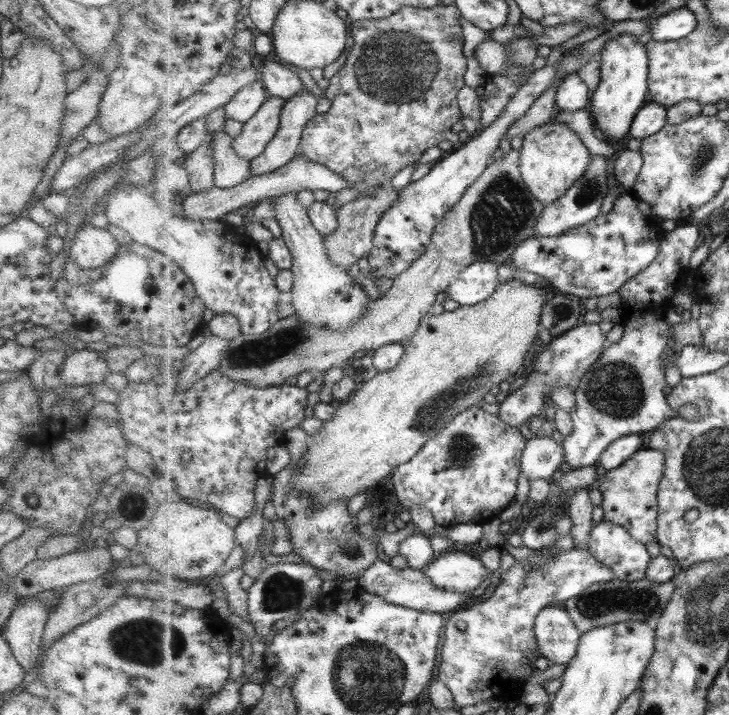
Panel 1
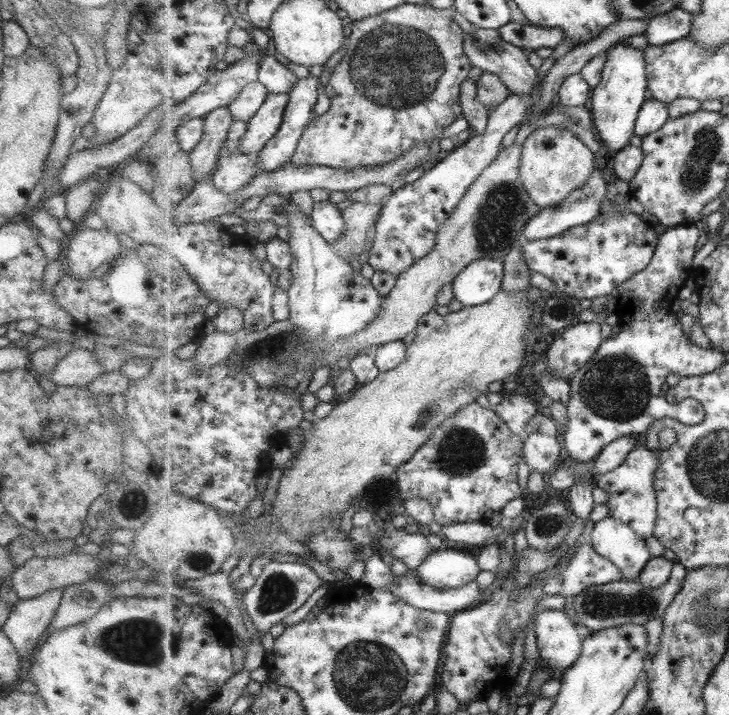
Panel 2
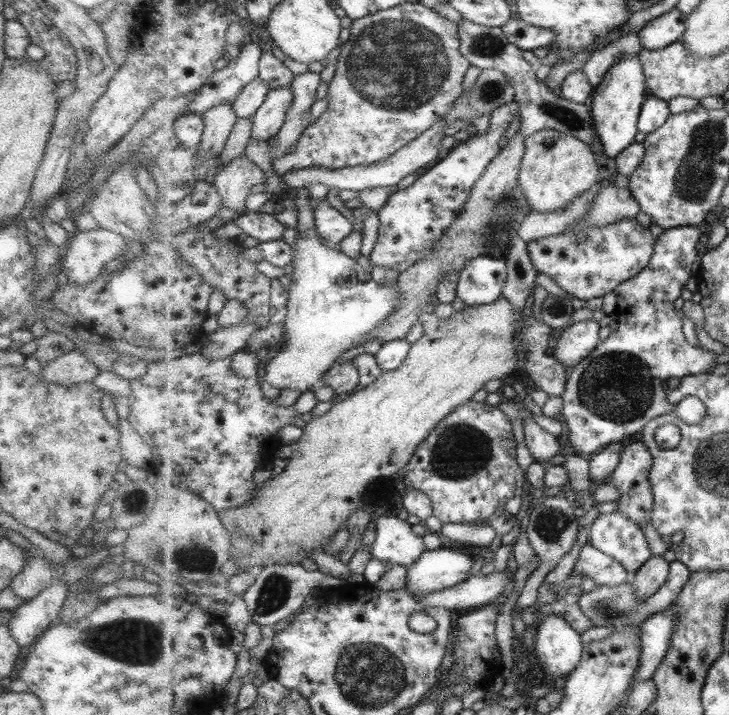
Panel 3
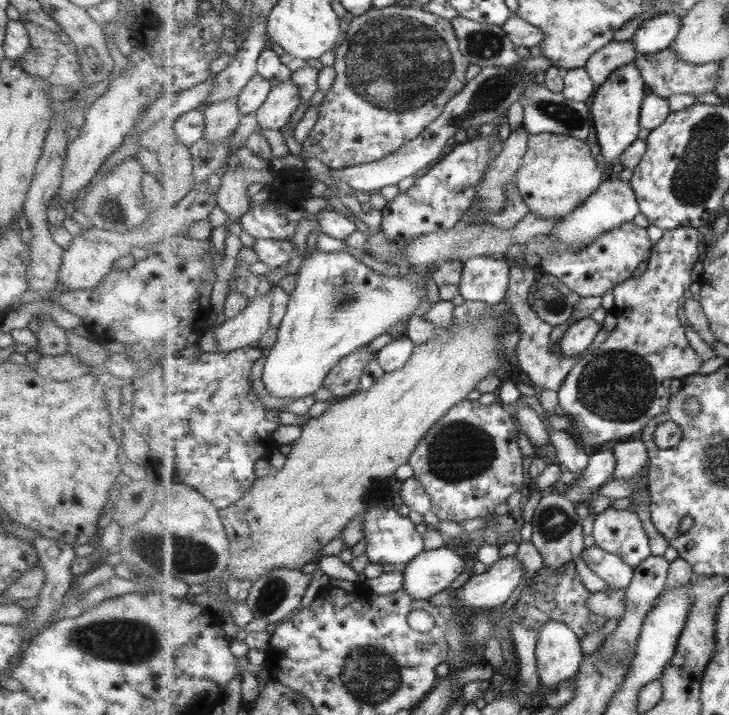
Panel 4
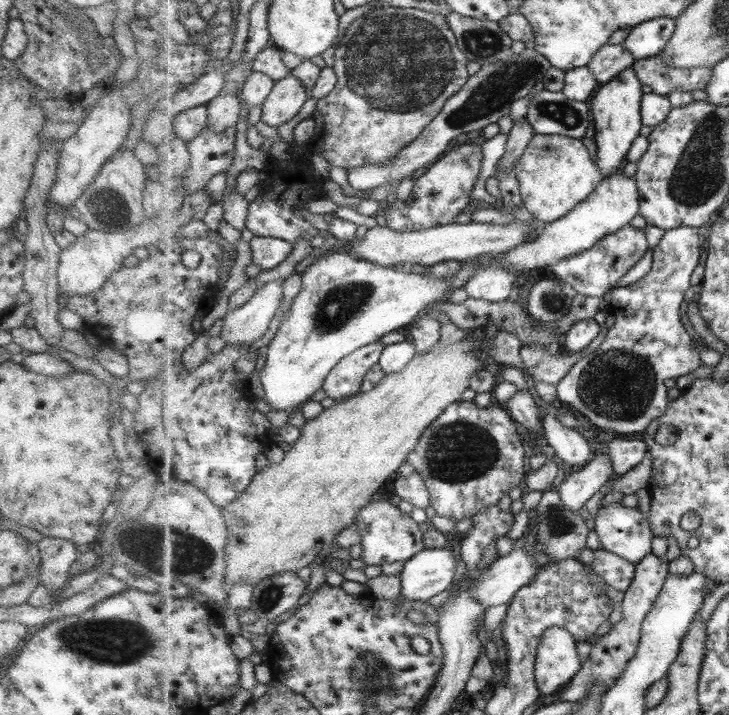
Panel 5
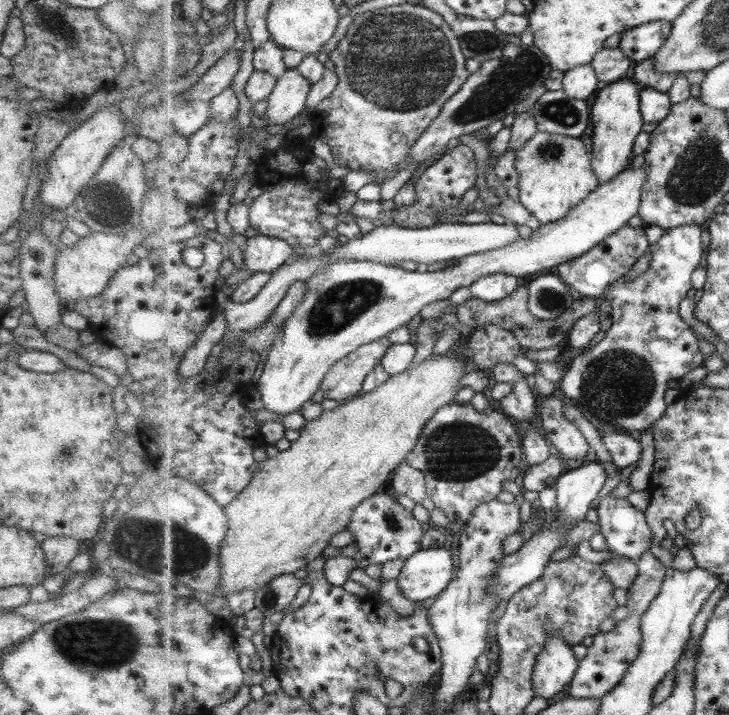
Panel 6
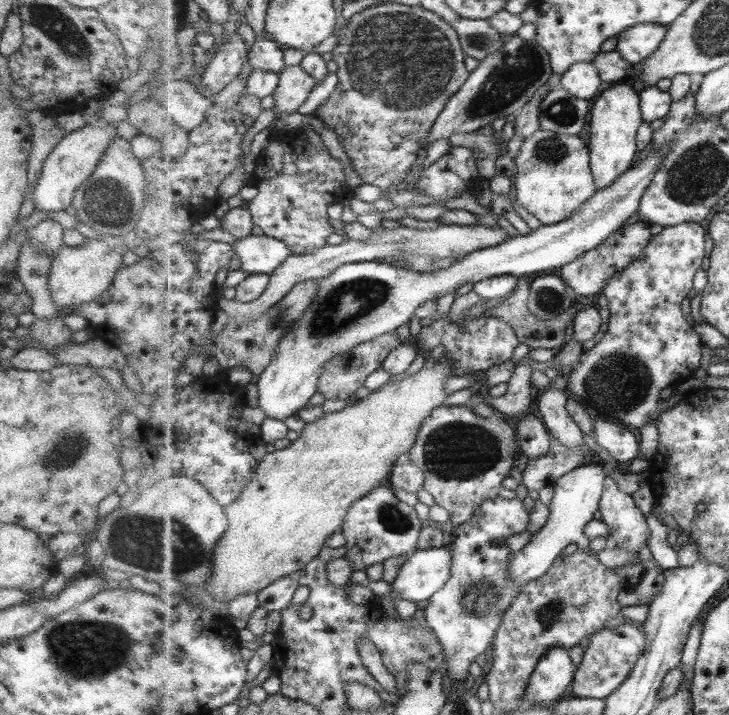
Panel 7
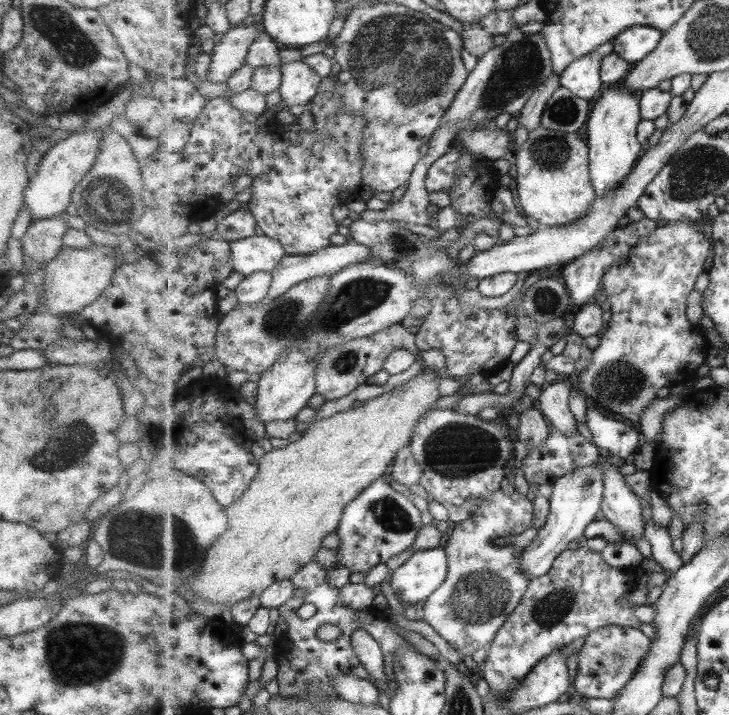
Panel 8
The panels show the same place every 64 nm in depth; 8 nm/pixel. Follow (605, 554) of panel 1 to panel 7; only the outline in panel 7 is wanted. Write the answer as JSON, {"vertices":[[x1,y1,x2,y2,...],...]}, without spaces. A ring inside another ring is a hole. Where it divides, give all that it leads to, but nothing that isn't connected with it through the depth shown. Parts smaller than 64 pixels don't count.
{"vertices":[[609,479,600,503,602,521,609,527,609,544,639,554,651,539,648,518,637,508,633,496,621,492,619,484]]}

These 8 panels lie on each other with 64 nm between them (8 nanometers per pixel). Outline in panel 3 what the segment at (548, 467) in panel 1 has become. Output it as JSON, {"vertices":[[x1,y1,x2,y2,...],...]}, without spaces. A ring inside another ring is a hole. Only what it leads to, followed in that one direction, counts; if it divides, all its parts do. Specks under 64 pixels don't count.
{"vertices":[[528,416,525,419,525,435,526,444,533,453,533,459,539,463,543,463,542,460,551,460,555,454,559,454,562,446,559,445,559,438,549,434,547,430,543,430,537,420,533,416]]}

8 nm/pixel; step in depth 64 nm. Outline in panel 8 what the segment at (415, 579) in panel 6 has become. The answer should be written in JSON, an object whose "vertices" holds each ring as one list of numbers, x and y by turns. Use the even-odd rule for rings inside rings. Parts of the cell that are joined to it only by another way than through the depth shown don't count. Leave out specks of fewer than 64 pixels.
{"vertices":[[443,547,420,550,389,578,394,594,403,602,426,601,443,586,450,574,450,560]]}

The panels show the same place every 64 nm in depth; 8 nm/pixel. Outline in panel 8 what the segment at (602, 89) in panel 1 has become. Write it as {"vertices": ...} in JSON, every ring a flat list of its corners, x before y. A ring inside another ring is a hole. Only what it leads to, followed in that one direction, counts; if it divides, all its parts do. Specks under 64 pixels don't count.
{"vertices":[[606,87,592,108,587,122,588,143,591,147,591,177,598,196,606,196,619,188,634,171,643,146,638,139,639,123,643,120,640,96,627,88]]}

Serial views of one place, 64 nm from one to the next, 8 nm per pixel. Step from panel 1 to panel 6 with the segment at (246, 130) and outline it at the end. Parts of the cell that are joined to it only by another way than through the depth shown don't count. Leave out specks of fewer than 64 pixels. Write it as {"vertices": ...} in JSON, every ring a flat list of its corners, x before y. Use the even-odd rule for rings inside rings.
{"vertices":[[297,67,278,78,277,86,267,100,265,118,268,124,287,124,307,106,311,81]]}

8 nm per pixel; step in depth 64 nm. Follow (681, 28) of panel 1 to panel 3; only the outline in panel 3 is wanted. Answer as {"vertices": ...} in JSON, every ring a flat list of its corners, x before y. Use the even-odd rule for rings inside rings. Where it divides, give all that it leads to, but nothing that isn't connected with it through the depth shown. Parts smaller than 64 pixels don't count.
{"vertices":[[677,9,647,22,645,28,638,34,643,48,659,50,679,42,686,32,687,22,688,13]]}

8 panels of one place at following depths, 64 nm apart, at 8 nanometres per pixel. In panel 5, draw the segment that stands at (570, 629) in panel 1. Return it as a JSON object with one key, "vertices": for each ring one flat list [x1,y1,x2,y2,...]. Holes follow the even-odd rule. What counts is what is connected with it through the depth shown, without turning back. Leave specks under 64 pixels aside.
{"vertices":[[554,626,553,628,547,628,539,647,534,669,539,688,543,696,556,695,575,678,575,675,579,674,583,666,584,661,577,654,577,640,575,640,575,636,567,628]]}

